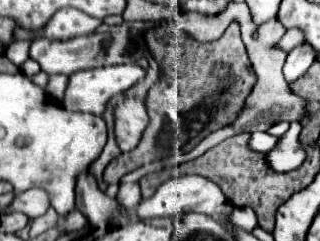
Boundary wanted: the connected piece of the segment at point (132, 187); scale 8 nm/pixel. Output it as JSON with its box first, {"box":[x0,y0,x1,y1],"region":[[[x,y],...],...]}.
{"box":[117,183,141,209],"region":[[[123,183],[123,185],[119,187],[117,199],[119,199],[119,203],[121,203],[121,205],[135,209],[135,207],[137,207],[137,203],[141,201],[141,191],[139,191],[139,183]]]}

